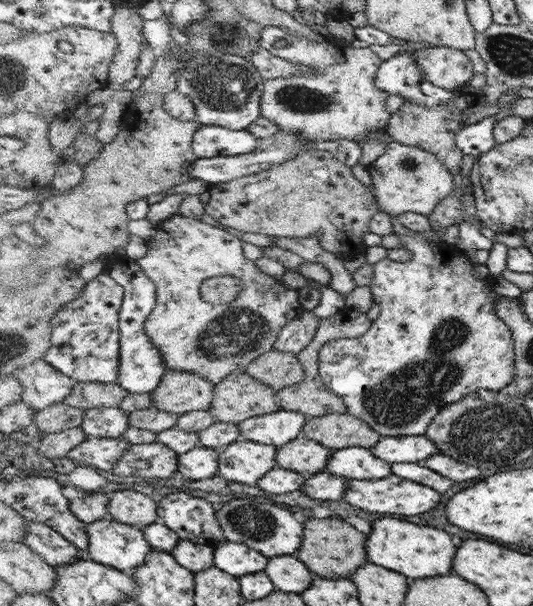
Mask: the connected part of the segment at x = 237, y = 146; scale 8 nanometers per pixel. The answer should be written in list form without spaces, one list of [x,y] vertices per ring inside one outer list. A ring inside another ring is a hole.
[[[203,124],[194,138],[194,149],[200,158],[247,154],[255,151],[261,140],[247,130],[231,130]]]

